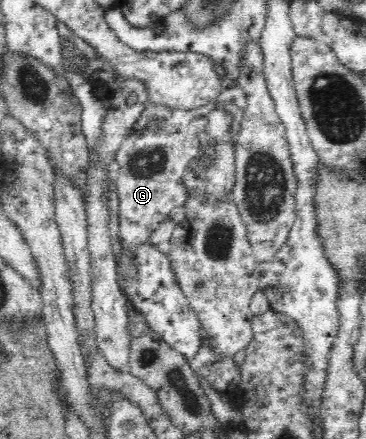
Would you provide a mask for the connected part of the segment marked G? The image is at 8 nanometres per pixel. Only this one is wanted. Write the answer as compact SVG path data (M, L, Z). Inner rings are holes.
M210 102L197 110L173 110L167 106L147 104L139 120L132 127L116 155L119 166L117 178L118 234L125 254L117 260L116 273L128 278L137 276L131 252L140 245L150 243L153 232L167 220L174 208L180 207L188 199L188 191L182 180L188 172L191 160L200 156L199 133L206 133L208 115L214 110L225 110L235 119L231 126L231 137L237 138L241 131L244 111L227 104L217 106Z

